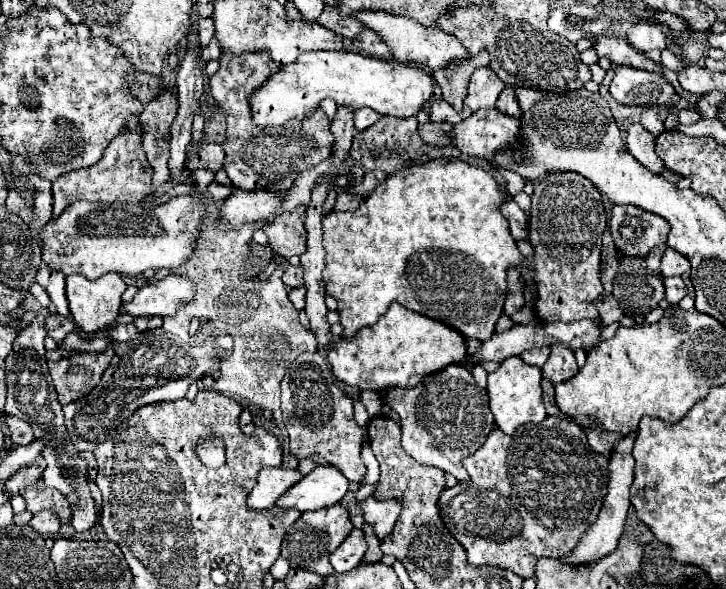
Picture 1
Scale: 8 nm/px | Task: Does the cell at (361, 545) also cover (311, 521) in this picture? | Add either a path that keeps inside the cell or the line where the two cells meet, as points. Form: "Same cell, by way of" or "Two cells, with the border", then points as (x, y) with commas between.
Two cells, with the border (336, 573), (336, 570), (331, 566), (329, 556), (331, 552), (334, 552), (345, 541), (345, 538), (353, 531), (354, 527)

